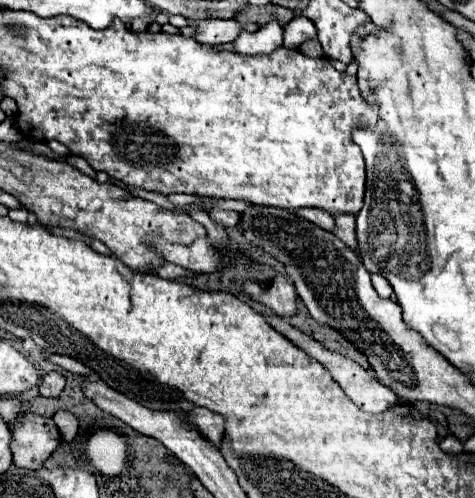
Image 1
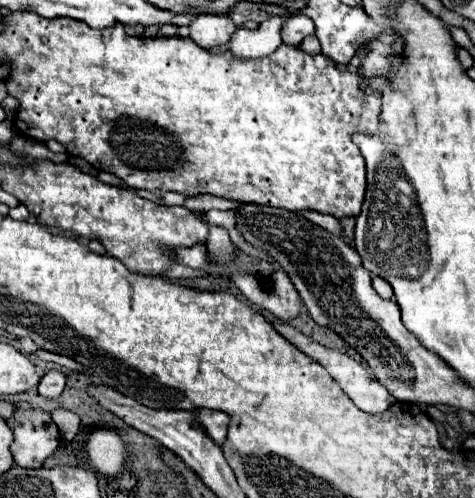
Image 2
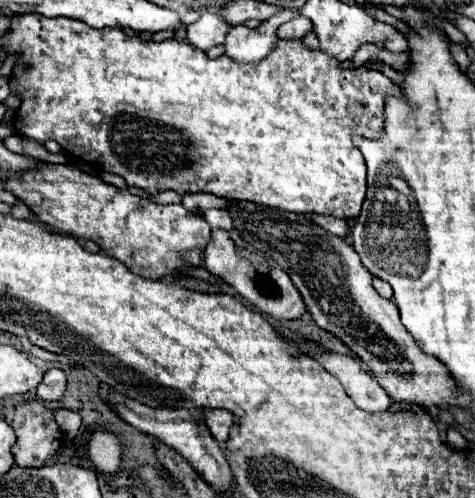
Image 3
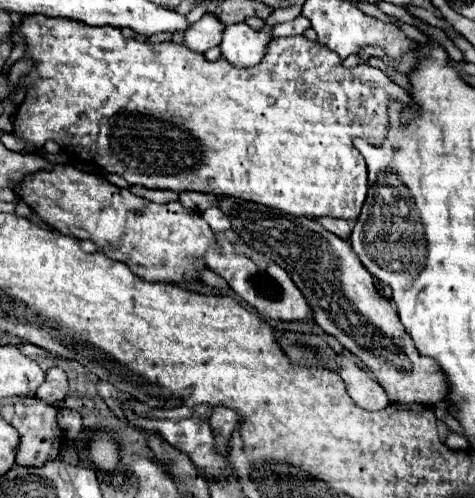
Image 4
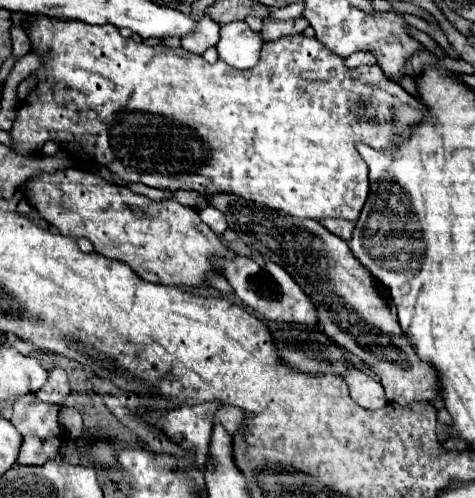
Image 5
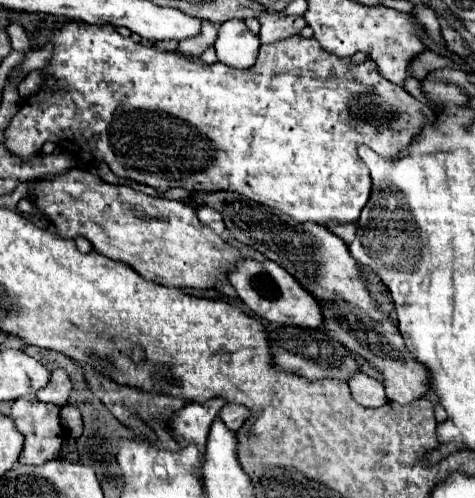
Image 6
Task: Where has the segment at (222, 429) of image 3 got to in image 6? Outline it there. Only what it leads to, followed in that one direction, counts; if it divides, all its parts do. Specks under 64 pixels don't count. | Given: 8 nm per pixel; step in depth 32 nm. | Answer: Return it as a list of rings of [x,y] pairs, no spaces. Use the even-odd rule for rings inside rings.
[[[224,404],[224,408],[218,412],[216,418],[220,418],[232,432],[236,432],[248,420],[248,416],[250,416],[248,408],[238,404]]]

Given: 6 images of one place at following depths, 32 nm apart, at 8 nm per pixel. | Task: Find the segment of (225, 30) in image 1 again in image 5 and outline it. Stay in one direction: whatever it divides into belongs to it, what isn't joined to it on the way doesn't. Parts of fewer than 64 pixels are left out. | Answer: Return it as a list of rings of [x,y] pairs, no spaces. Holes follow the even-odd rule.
[[[204,16],[198,20],[196,30],[184,36],[182,48],[196,54],[204,54],[210,46],[216,46],[218,40],[220,40],[220,24],[214,22],[210,16]]]

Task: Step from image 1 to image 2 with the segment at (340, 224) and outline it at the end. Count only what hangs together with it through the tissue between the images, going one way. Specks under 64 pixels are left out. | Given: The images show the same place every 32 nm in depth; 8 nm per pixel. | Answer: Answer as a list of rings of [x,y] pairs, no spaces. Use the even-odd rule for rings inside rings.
[[[340,218],[340,224],[342,224],[342,238],[354,246],[354,218]]]

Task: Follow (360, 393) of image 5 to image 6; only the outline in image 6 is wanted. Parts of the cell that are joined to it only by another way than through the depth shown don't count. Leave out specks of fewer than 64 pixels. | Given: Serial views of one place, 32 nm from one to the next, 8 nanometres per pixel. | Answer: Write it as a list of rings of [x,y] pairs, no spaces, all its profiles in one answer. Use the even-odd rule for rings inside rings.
[[[354,372],[348,378],[348,386],[350,386],[352,398],[364,408],[380,408],[388,402],[382,382],[370,378],[364,372]]]

